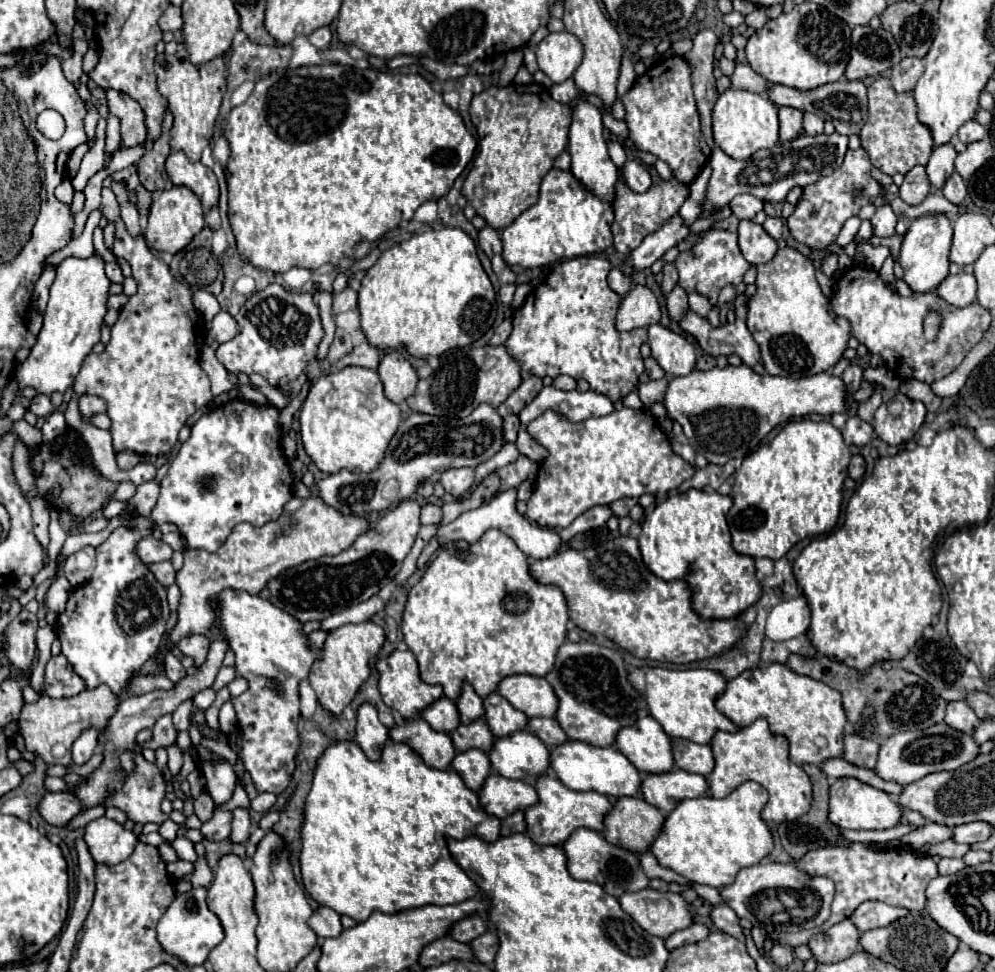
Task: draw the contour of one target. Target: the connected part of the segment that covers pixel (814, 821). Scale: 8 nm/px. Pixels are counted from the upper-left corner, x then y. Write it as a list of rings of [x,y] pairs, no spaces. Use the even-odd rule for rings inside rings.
[[[805,764],[803,770],[809,774],[809,778],[813,782],[813,804],[811,804],[811,810],[805,816],[801,816],[799,820],[795,820],[795,822],[779,824],[781,844],[789,852],[789,856],[795,858],[795,860],[801,860],[803,854],[807,854],[809,850],[833,846],[833,844],[845,840],[841,836],[841,830],[827,818],[827,814],[829,814],[829,782],[827,782],[827,774],[823,774],[823,770],[819,766],[813,766],[813,764]]]

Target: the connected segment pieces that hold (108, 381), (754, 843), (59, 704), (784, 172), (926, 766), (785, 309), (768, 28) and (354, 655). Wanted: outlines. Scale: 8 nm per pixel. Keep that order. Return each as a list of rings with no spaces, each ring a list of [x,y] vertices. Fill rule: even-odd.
[[[123,222],[115,224],[115,246],[113,254],[127,260],[133,270],[133,278],[137,280],[137,294],[129,298],[125,308],[121,308],[119,320],[111,328],[111,340],[105,346],[103,354],[89,354],[75,378],[75,394],[93,394],[101,396],[107,402],[107,416],[111,418],[111,436],[115,452],[131,450],[137,454],[153,454],[165,456],[177,444],[177,434],[185,426],[185,422],[203,406],[213,400],[209,380],[199,366],[199,350],[203,344],[203,332],[199,324],[203,324],[199,312],[191,302],[191,288],[177,282],[169,266],[159,260],[151,248],[145,244],[145,238],[133,238]]]
[[[745,782],[737,790],[733,790],[727,798],[693,798],[693,800],[683,800],[665,820],[661,836],[653,842],[651,852],[659,860],[661,866],[671,868],[673,872],[685,876],[689,882],[705,884],[705,886],[729,886],[735,882],[735,874],[741,868],[755,866],[763,858],[767,858],[773,850],[773,834],[767,826],[767,822],[761,818],[761,810],[767,804],[767,790],[759,786],[757,782]]]
[[[97,686],[95,690],[83,690],[81,694],[73,698],[61,698],[61,700],[41,696],[39,702],[23,706],[21,716],[19,716],[19,730],[25,738],[27,750],[37,752],[49,766],[53,764],[68,766],[72,763],[71,744],[75,742],[75,738],[79,738],[79,734],[83,734],[87,726],[95,726],[95,730],[103,730],[103,726],[107,726],[107,718],[115,714],[115,706],[119,706],[119,702],[121,702],[121,696],[115,696],[109,686]],[[57,744],[65,748],[61,756],[53,752]]]
[[[833,132],[831,136],[799,136],[791,142],[779,142],[769,150],[759,150],[755,156],[747,160],[735,160],[727,156],[721,148],[713,148],[711,152],[711,168],[713,174],[707,184],[707,194],[703,202],[703,212],[699,218],[711,218],[717,210],[727,206],[737,194],[751,192],[759,200],[767,202],[783,202],[787,192],[793,186],[805,188],[807,184],[817,182],[821,176],[829,176],[833,170],[837,170],[843,162],[843,156],[847,152],[847,136],[841,136]]]
[[[941,722],[927,730],[893,734],[891,738],[881,740],[881,750],[879,750],[879,760],[877,760],[875,772],[883,780],[895,780],[901,786],[907,786],[933,772],[943,772],[943,770],[953,772],[953,770],[961,768],[963,764],[971,762],[977,754],[979,754],[979,744],[973,740],[971,734],[951,730],[951,726]]]
[[[779,248],[771,262],[757,266],[757,294],[749,300],[747,328],[761,348],[765,370],[773,376],[803,378],[831,370],[849,340],[849,322],[829,314],[829,300],[821,294],[809,258],[793,248]]]
[[[813,2],[797,4],[789,14],[771,18],[747,42],[749,66],[767,78],[767,82],[791,86],[797,90],[813,90],[829,82],[837,82],[847,68],[851,52],[851,28]]]
[[[371,620],[361,622],[361,624],[345,624],[329,632],[327,642],[321,652],[321,660],[315,660],[315,664],[311,666],[311,674],[309,674],[309,682],[319,698],[319,704],[327,712],[339,716],[343,714],[345,706],[353,702],[355,694],[359,692],[363,682],[369,678],[371,674],[369,662],[373,656],[381,652],[383,642],[385,642],[383,628]]]

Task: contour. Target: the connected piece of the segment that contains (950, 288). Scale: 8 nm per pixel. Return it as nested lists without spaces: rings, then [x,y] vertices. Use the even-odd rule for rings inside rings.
[[[961,272],[955,276],[947,276],[939,288],[937,294],[955,308],[965,308],[975,302],[977,298],[977,280],[973,274]]]

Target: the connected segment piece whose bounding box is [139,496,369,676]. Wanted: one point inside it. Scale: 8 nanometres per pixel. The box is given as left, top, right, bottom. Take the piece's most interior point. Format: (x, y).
(307, 529)

